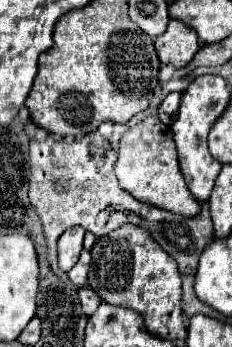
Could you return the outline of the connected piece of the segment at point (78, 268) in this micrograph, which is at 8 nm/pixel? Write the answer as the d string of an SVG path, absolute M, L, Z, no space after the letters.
M84 250L80 254L80 260L72 266L72 270L68 272L68 278L72 280L72 284L76 286L84 286L86 284L86 276L88 276L88 264L90 264L90 252Z

